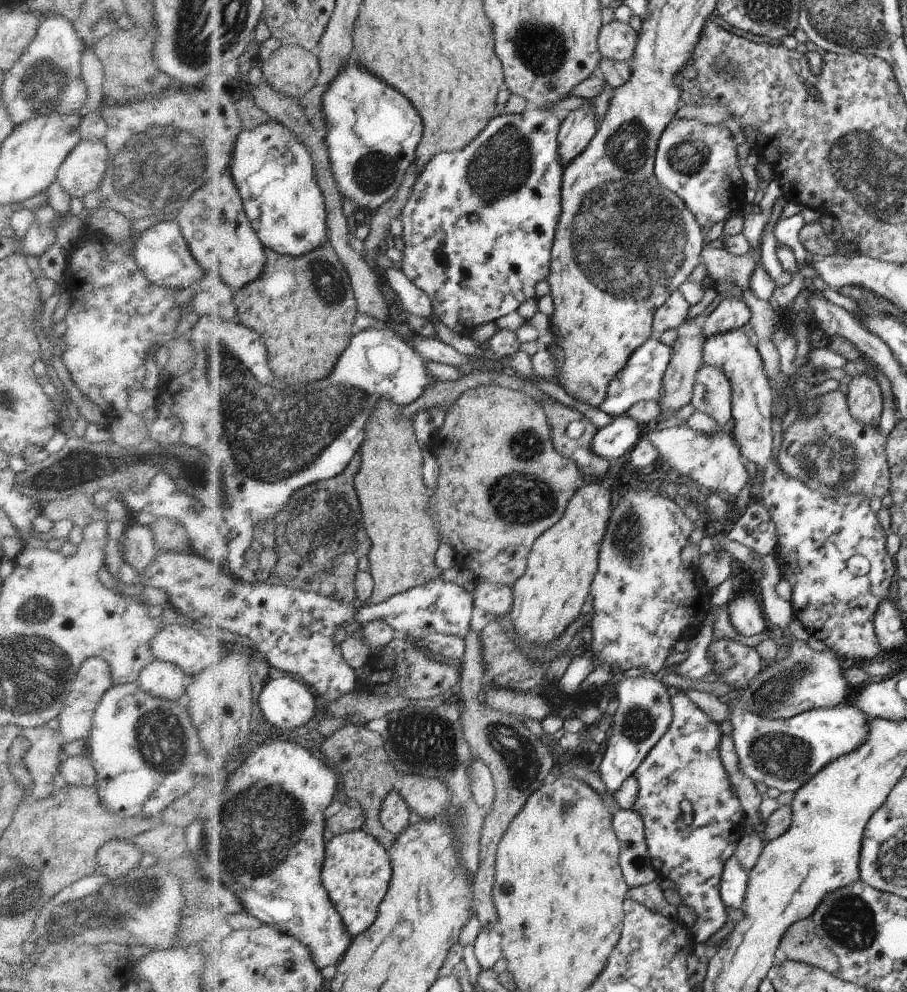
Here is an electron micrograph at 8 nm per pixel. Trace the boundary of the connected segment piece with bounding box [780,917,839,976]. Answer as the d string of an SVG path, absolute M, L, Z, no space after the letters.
M811 917L790 927L780 944L780 949L785 952L788 960L821 968L834 976L839 972L837 956L815 934L815 924Z

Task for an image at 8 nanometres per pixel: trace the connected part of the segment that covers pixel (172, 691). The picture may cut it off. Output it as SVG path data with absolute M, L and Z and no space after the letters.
M154 659L138 675L140 688L153 697L169 701L183 701L188 679L184 671L174 663Z

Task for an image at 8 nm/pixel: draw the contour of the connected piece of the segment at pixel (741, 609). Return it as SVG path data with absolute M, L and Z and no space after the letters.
M743 588L729 602L727 611L738 634L756 636L764 628L770 628L768 622L764 622L764 613L756 596L750 591L743 591Z

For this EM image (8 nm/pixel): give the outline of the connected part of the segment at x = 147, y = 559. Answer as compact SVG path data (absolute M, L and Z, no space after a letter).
M134 522L124 530L123 535L123 560L142 574L158 552L152 529L149 525Z

